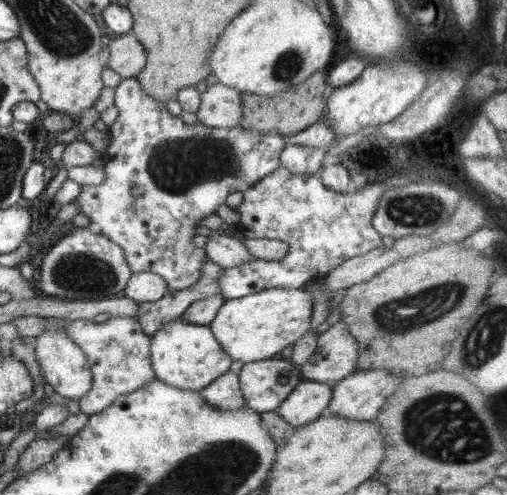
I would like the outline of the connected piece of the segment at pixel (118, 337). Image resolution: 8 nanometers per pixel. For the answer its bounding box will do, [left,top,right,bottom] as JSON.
[66,317,154,415]

